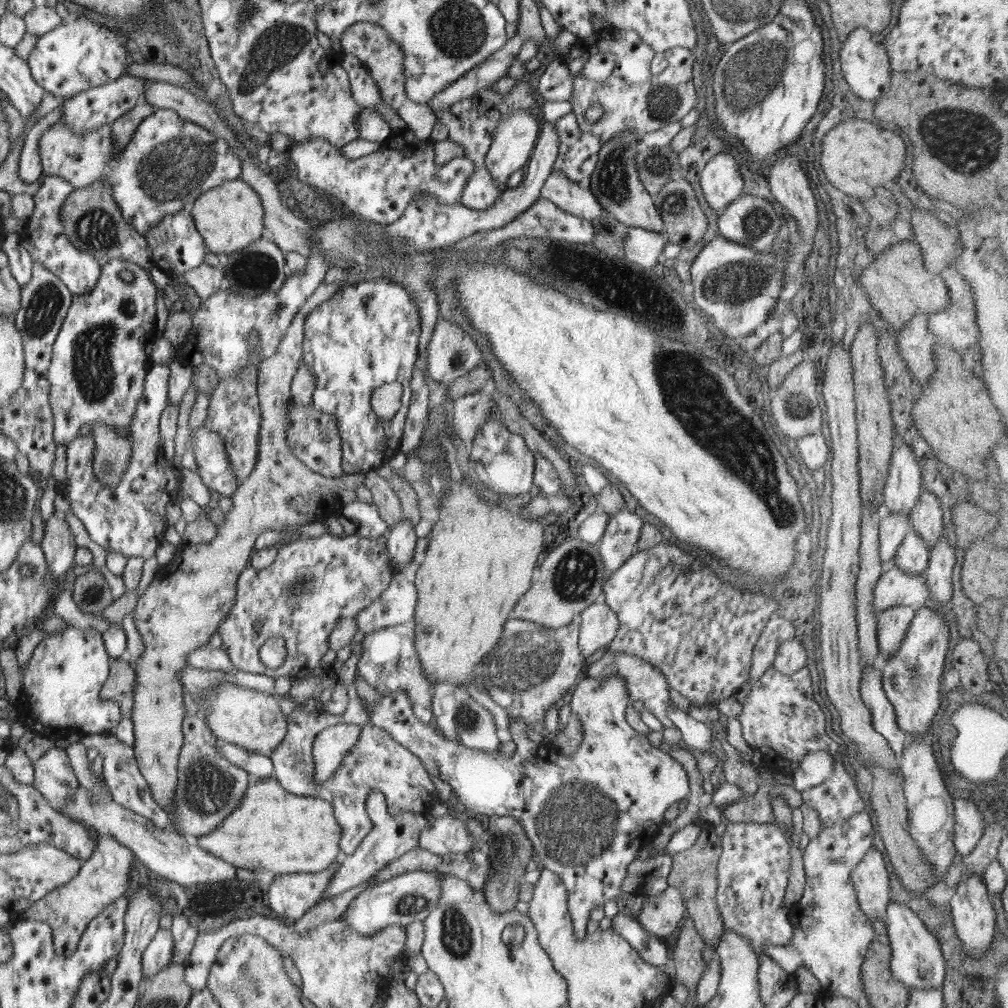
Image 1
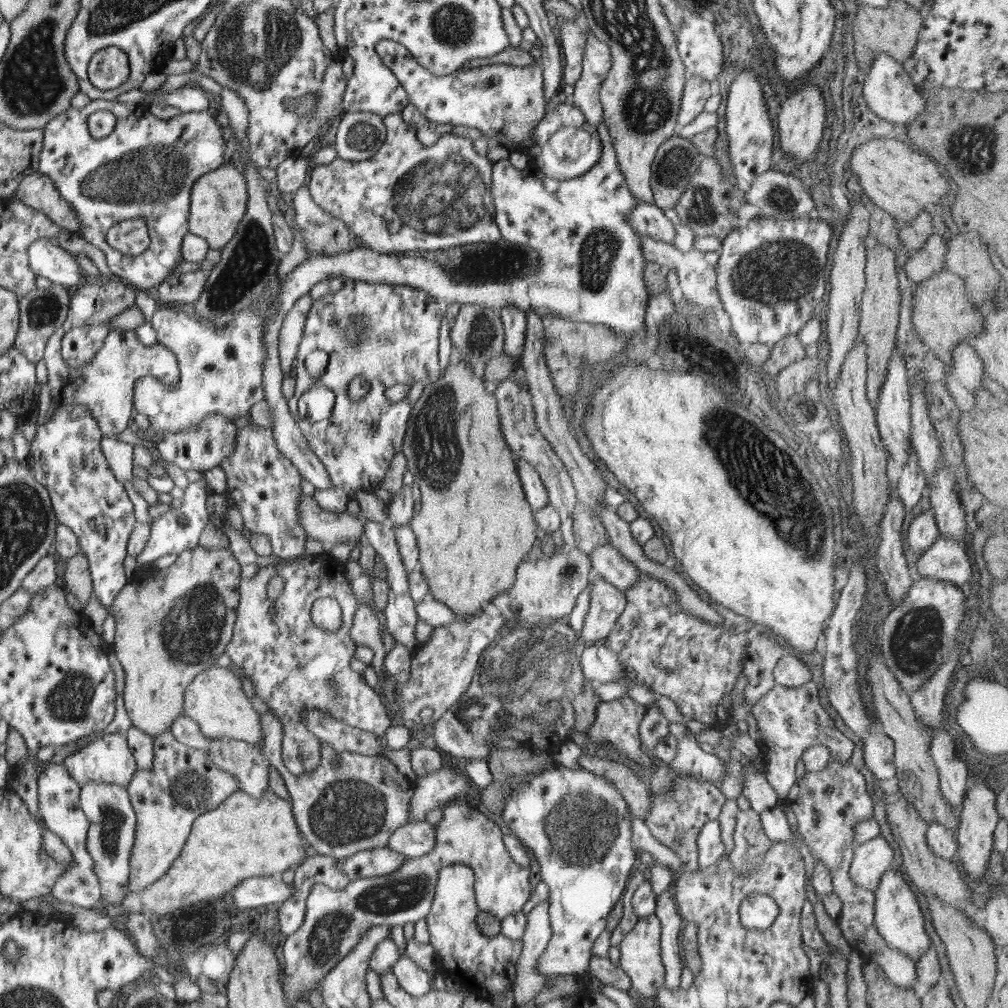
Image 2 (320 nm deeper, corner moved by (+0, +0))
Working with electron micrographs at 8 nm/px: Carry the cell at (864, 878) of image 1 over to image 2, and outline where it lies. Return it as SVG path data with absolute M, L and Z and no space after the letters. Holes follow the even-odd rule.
M881 834L857 845L849 870L850 878L862 889L874 892L880 877L890 868L894 850Z

